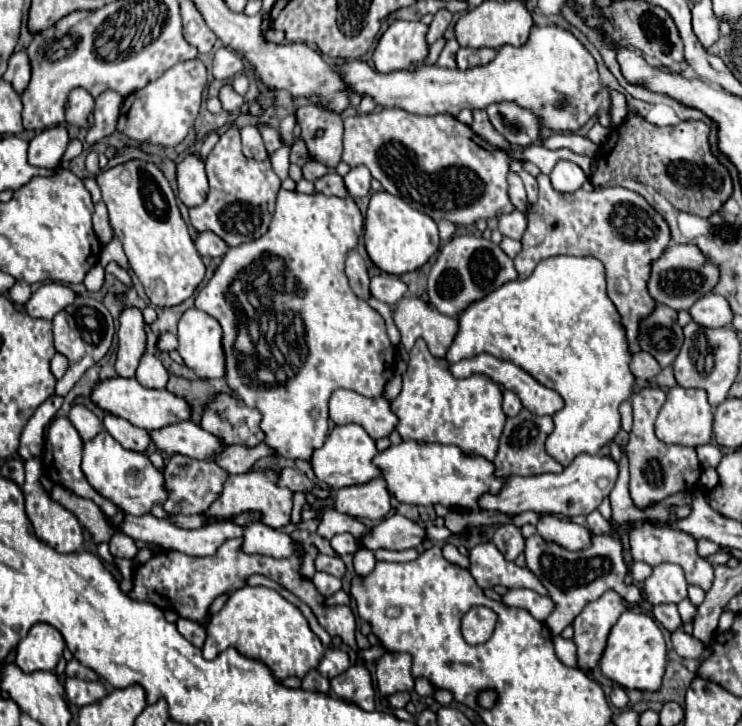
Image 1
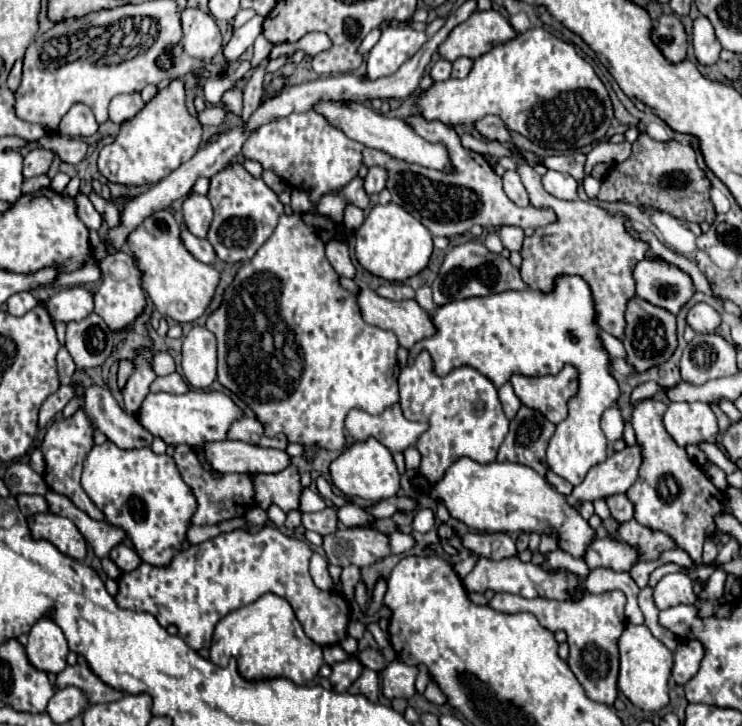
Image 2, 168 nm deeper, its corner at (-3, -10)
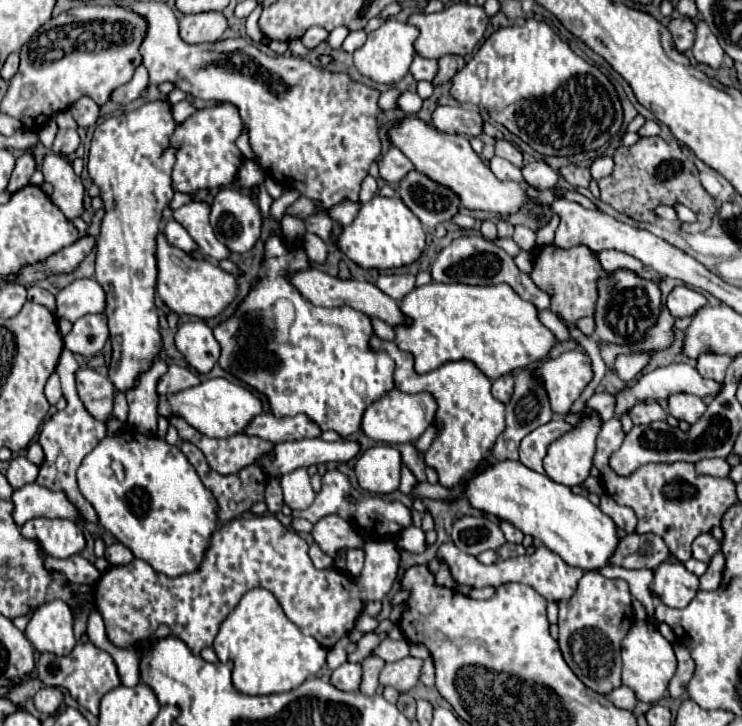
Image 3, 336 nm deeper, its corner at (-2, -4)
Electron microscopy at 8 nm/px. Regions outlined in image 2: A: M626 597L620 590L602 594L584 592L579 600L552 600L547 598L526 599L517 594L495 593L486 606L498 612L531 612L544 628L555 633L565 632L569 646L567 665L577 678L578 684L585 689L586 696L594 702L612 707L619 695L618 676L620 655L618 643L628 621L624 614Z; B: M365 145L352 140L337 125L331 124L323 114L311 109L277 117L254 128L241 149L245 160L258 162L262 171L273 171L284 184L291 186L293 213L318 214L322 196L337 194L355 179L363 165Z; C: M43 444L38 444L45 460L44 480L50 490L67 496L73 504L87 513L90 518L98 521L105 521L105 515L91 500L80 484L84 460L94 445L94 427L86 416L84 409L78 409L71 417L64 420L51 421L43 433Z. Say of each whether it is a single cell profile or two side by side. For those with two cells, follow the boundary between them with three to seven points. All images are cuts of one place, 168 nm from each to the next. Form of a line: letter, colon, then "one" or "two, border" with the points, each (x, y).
A: one
B: two, border (293, 189), (301, 189), (308, 197), (311, 205), (309, 211)
C: one

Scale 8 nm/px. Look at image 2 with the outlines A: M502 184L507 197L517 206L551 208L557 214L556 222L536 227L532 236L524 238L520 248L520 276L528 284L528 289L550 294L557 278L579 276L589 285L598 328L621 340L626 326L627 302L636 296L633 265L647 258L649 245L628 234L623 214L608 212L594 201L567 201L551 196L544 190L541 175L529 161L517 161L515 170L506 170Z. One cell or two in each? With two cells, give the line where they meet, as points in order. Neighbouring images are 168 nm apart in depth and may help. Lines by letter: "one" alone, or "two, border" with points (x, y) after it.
A: two, border (514, 170), (520, 177), (530, 204)

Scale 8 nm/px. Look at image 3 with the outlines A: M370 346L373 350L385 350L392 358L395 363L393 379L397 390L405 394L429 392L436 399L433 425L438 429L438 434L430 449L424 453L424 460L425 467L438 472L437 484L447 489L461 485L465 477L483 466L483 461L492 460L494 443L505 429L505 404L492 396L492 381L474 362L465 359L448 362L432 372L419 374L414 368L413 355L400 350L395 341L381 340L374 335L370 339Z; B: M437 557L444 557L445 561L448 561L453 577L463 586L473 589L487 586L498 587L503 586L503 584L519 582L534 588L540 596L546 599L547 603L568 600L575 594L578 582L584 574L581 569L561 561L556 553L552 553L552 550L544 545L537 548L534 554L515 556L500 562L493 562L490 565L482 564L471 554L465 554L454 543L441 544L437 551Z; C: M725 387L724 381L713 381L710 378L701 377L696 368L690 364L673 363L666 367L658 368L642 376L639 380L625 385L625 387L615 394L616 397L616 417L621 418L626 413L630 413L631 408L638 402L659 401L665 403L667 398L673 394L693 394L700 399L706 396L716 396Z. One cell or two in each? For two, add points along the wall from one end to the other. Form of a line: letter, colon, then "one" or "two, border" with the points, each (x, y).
A: one
B: one
C: one

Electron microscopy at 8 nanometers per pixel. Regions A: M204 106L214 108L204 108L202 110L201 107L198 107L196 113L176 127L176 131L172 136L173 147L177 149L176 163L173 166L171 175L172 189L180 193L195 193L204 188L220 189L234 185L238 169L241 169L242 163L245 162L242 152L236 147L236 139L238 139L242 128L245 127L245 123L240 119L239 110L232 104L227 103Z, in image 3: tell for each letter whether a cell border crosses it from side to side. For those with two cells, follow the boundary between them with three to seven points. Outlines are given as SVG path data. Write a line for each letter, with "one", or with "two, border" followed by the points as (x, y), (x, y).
A: one

